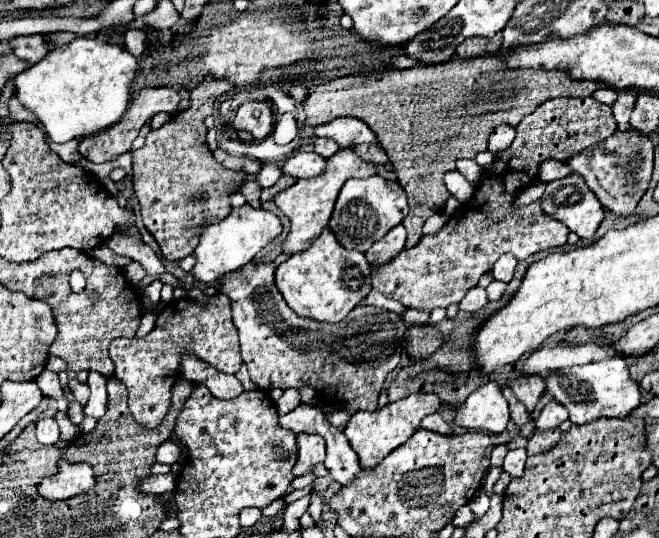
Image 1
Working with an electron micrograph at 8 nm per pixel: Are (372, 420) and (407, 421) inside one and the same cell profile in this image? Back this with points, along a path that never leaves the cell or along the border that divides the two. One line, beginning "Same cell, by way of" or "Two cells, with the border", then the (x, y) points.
Same cell, by way of (364, 427)

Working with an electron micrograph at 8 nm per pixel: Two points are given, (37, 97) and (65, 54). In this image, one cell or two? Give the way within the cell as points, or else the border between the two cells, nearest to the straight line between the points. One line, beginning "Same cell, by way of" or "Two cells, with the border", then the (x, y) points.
Same cell, by way of (57, 77)

